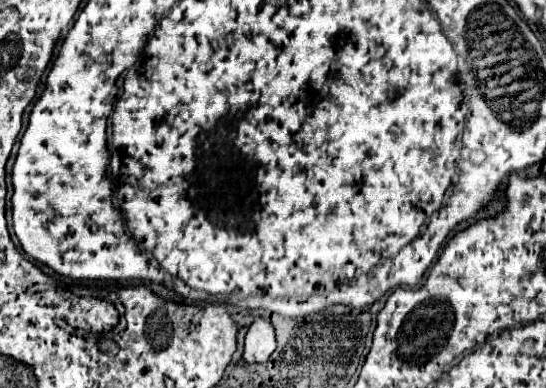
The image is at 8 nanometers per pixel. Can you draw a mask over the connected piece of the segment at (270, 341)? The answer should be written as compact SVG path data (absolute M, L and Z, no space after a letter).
M257 318L245 336L243 360L247 364L265 364L275 350L275 332L269 320Z

